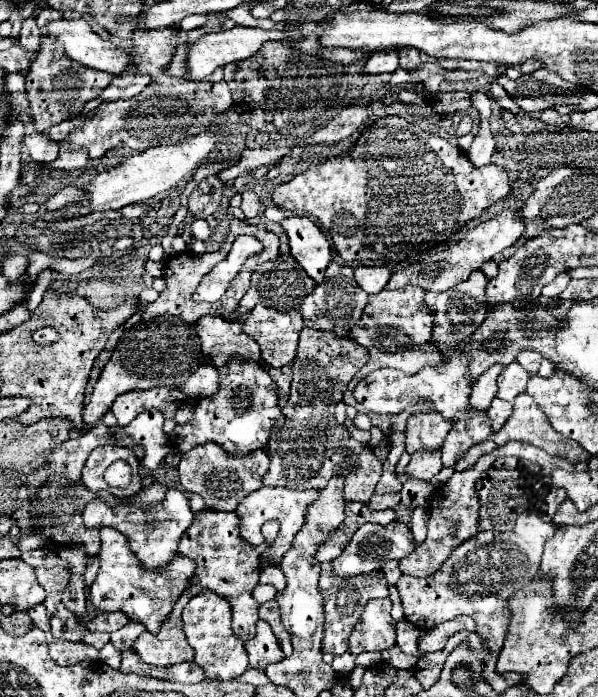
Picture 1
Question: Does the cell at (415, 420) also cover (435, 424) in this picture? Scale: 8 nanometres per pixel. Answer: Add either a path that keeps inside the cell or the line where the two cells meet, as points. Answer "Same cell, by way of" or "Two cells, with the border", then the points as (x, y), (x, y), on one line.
Same cell, by way of (425, 417)

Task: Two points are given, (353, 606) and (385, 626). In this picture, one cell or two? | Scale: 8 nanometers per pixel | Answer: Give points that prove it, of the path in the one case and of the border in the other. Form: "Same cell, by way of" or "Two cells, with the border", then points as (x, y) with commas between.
Two cells, with the border (336, 656), (341, 656), (347, 652), (351, 633), (357, 621), (361, 618), (367, 603), (376, 598), (389, 596)

